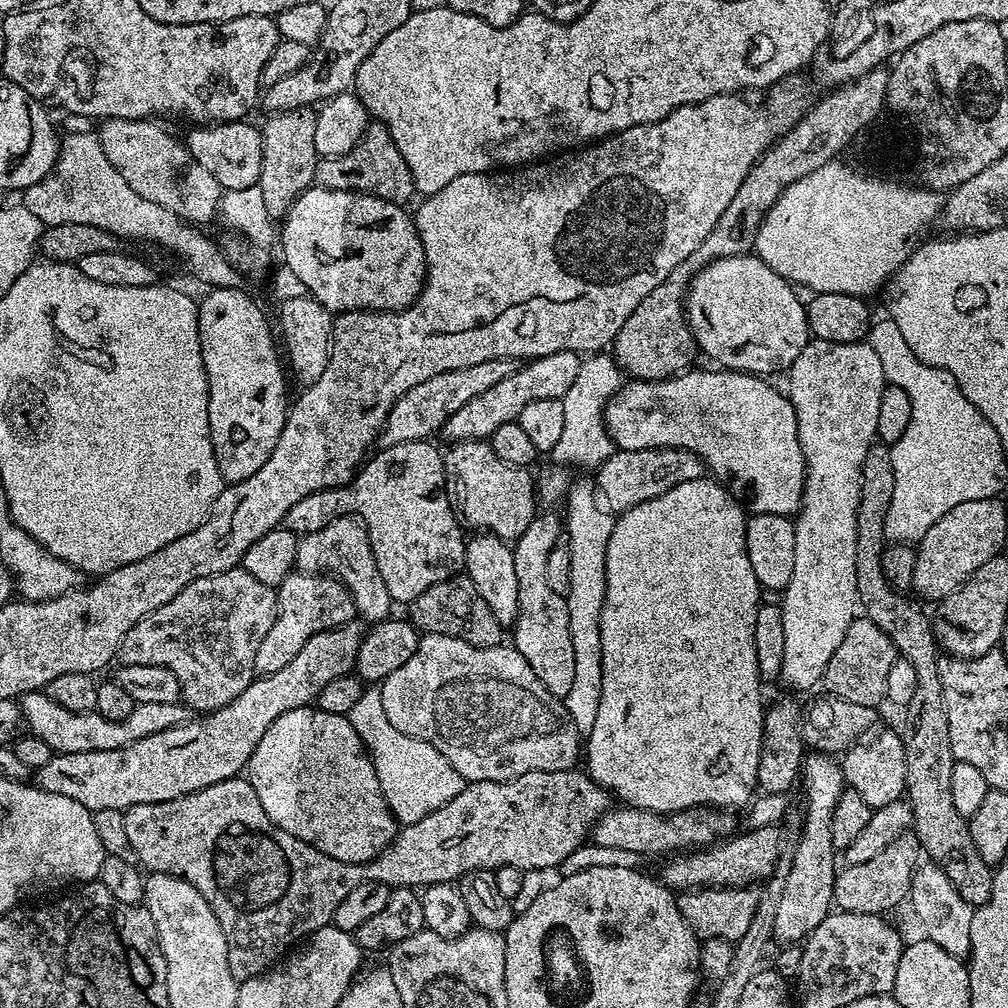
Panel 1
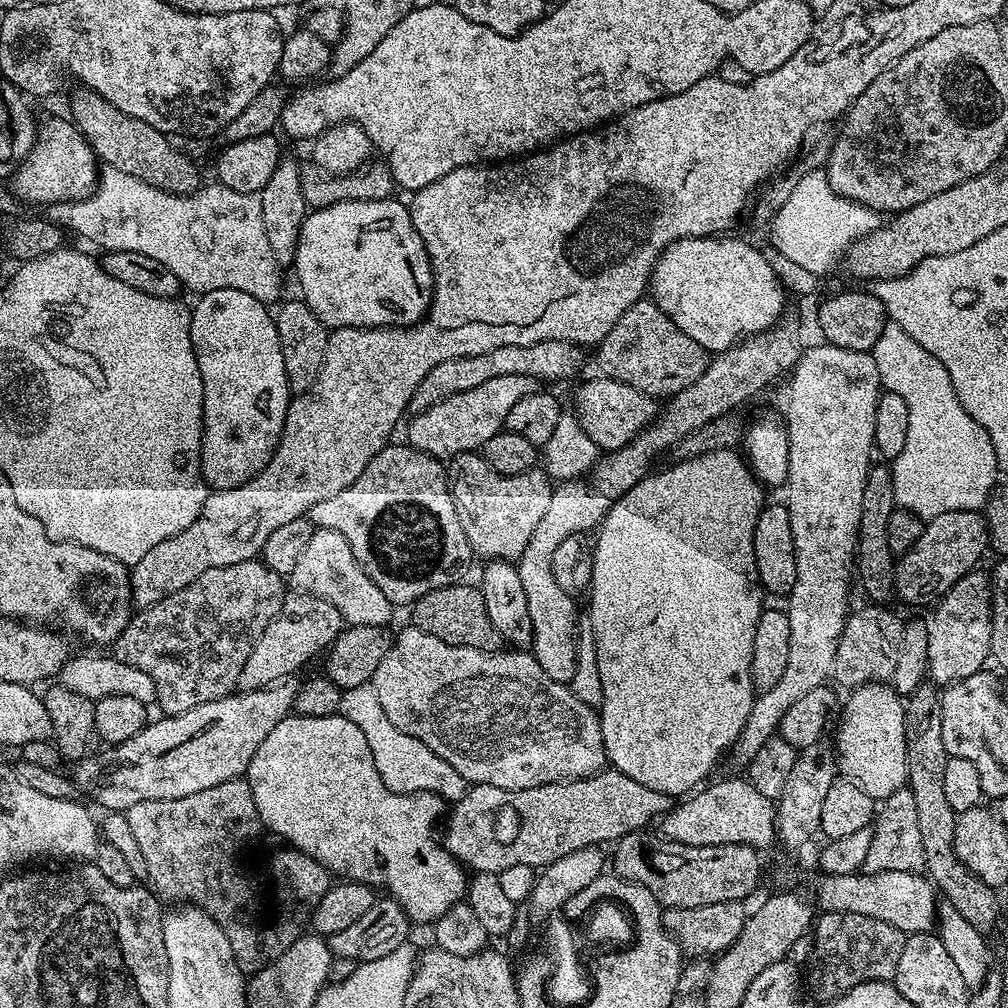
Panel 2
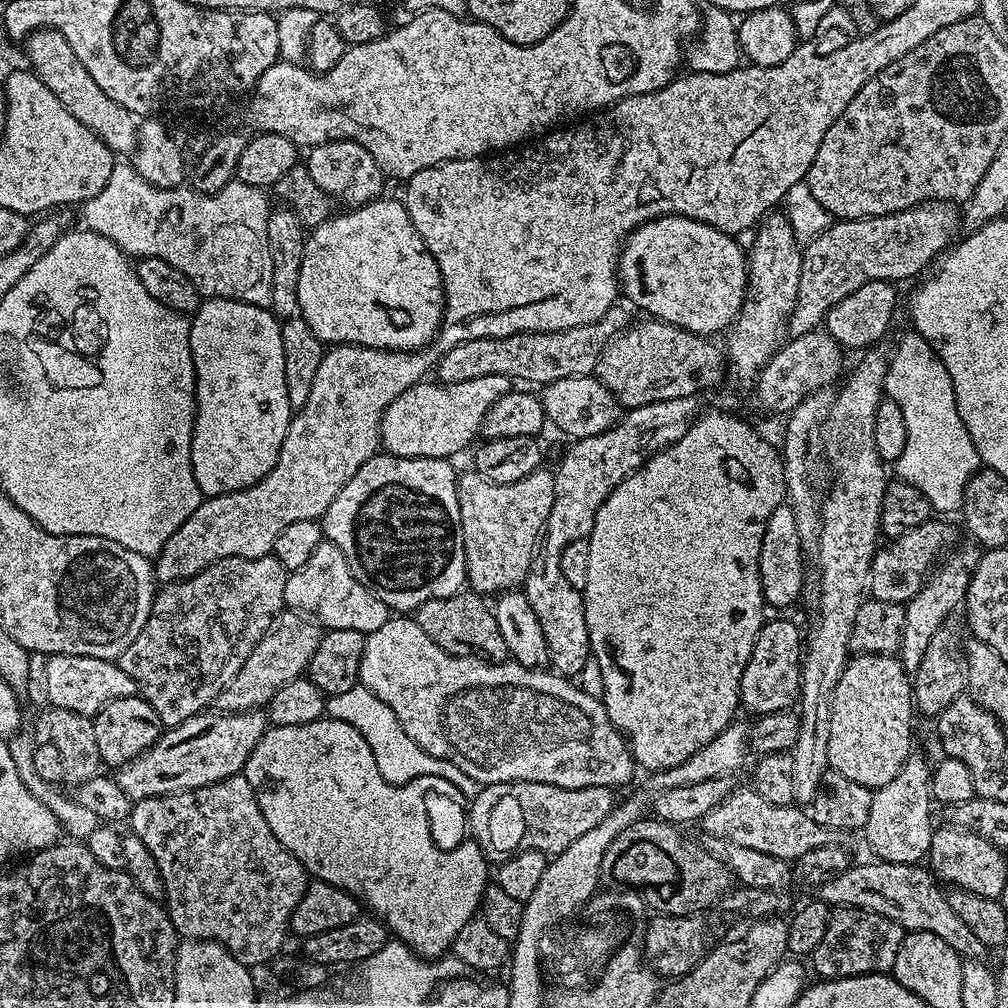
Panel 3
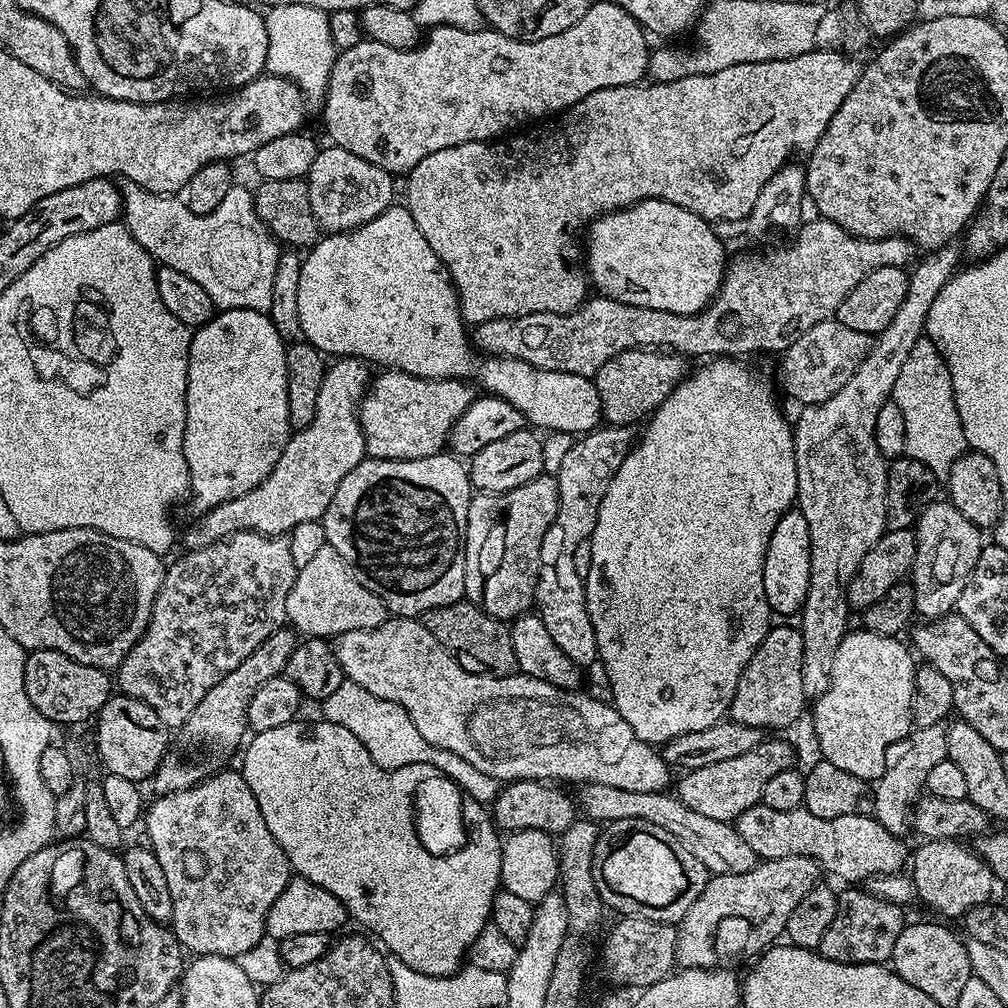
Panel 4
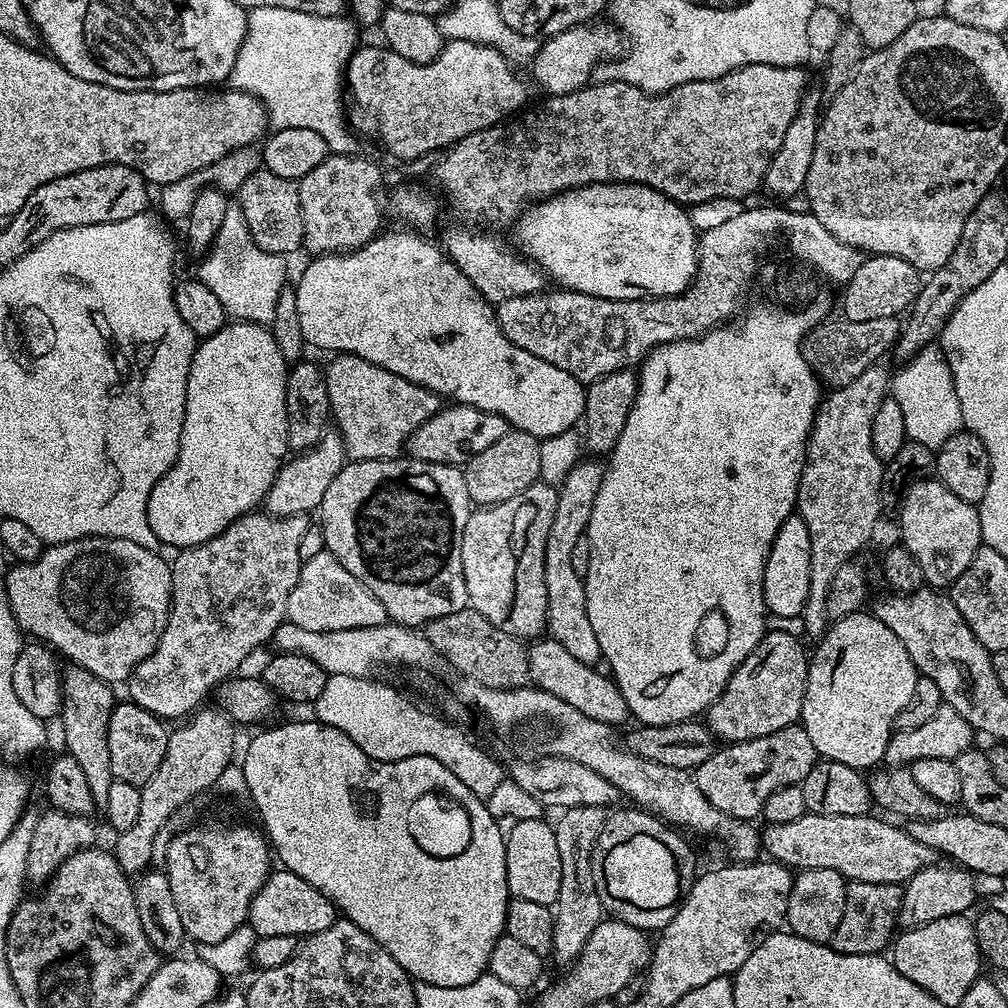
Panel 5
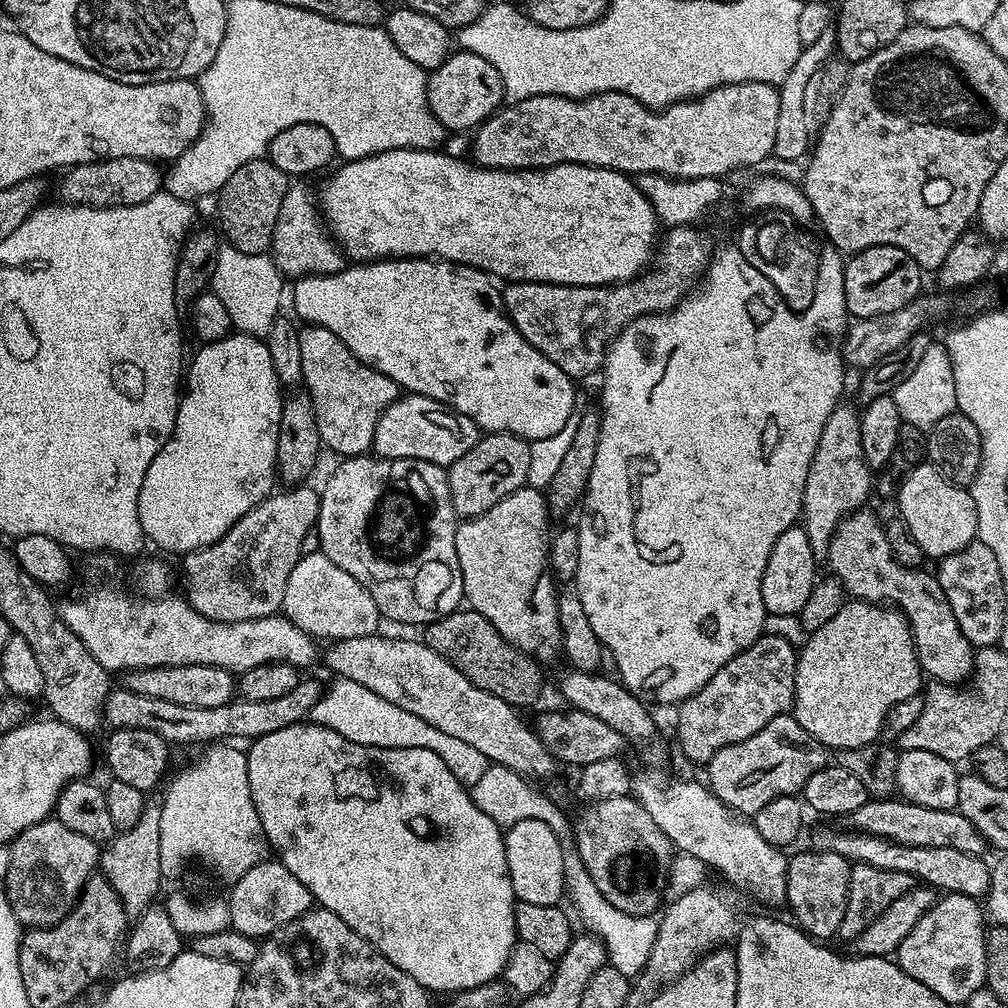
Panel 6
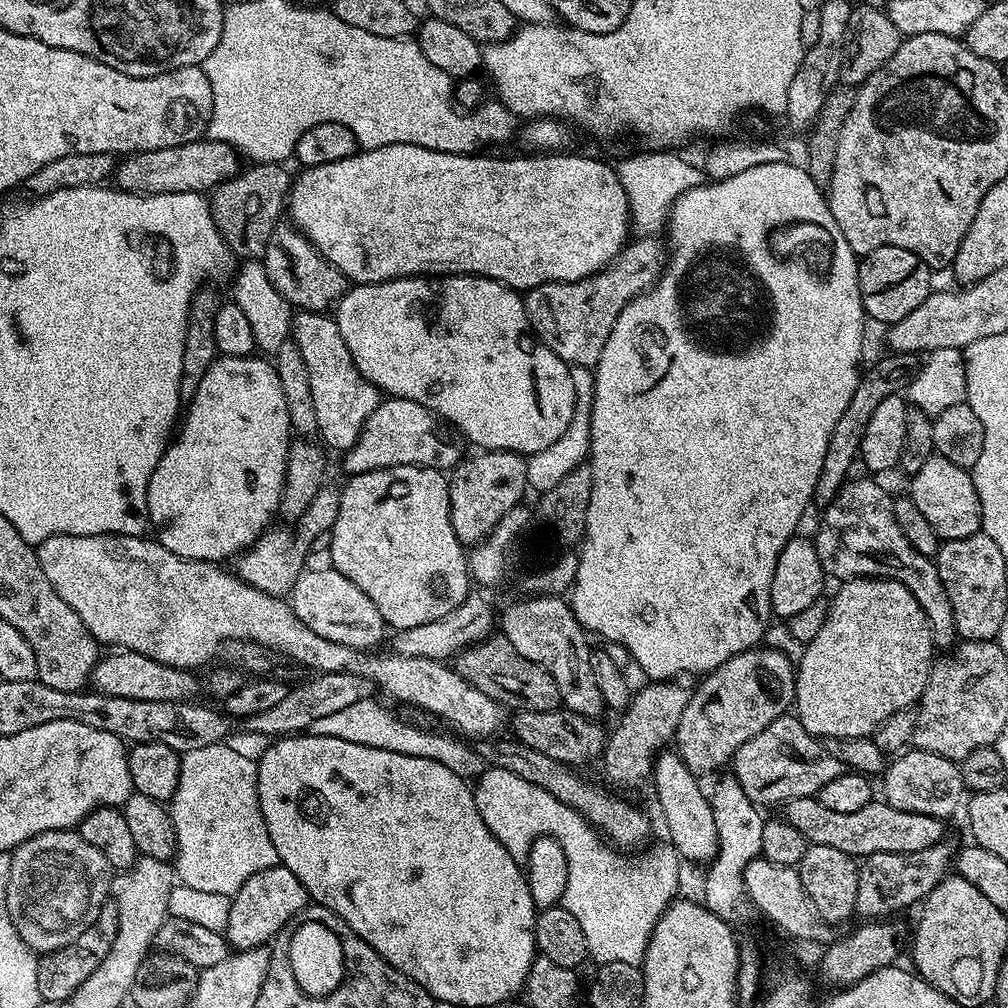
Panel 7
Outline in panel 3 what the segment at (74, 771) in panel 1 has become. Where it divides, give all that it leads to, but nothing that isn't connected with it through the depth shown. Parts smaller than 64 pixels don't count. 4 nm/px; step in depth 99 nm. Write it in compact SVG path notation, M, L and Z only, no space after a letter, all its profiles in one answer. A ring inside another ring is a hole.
M205 710L186 718L178 726L161 731L159 738L138 758L119 765L114 778L132 801L148 796L169 796L171 792L185 792L214 782L222 782L243 773L246 762L266 731L263 711L222 712Z

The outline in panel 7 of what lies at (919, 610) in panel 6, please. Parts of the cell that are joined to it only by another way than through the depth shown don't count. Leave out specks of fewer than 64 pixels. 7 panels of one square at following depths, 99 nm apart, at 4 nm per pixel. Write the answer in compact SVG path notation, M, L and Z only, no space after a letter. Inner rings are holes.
M849 479L828 508L823 509L821 516L824 517L814 535L818 562L836 582L857 578L887 578L902 582L902 586L918 598L918 606L922 606L930 622L933 645L937 649L951 649L958 640L954 610L950 610L946 586L942 578L938 578L936 561L931 556L918 554L918 550L910 546L906 534L902 534L902 526L896 521L893 497L888 497L887 490L876 481L879 479L868 479L872 480Z

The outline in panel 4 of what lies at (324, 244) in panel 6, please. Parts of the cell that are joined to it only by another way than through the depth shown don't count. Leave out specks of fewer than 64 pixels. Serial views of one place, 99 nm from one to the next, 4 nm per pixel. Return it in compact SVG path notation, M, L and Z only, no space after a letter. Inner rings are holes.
M327 147L317 151L314 166L310 166L306 177L310 210L314 210L316 223L325 233L349 232L393 207L393 173L366 162L366 158L358 158L358 154L350 154L350 150Z

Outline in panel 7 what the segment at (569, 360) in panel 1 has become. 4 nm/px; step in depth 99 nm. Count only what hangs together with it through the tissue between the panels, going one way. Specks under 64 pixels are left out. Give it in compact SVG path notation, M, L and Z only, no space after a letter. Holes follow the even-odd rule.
M297 311L292 317L291 343L298 346L302 354L302 362L306 362L306 374L310 374L310 394L314 398L314 411L317 415L317 433L325 449L333 448L337 454L343 454L354 446L358 434L362 434L362 426L370 414L380 405L381 389L373 386L364 373L354 366L354 358L338 330L335 319L323 312Z

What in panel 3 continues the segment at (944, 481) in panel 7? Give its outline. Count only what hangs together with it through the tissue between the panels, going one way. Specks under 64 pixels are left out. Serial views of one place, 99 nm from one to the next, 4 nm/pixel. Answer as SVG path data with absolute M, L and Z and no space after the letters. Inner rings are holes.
M968 542L968 545L957 556L951 556L949 555L929 575L928 580L922 586L922 590L918 590L918 594L914 594L914 598L904 605L904 629L902 630L898 659L904 663L904 668L910 674L915 674L918 670L934 634L938 634L938 630L949 623L948 615L955 608L959 609L963 605L964 596L968 593L968 587L970 586L972 571L975 570L976 564L981 558L981 553L975 543Z

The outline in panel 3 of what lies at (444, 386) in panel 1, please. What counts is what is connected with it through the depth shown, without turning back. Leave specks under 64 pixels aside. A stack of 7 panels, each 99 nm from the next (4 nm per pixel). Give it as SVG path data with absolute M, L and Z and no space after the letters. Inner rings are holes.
M617 306L606 310L598 322L590 326L574 326L570 330L557 332L523 332L510 334L506 338L474 338L470 342L458 342L454 350L440 357L434 365L434 376L441 384L466 382L470 378L482 378L485 374L502 374L513 382L525 380L525 385L543 386L558 382L558 378L591 376L604 347L615 336L629 327L629 309Z

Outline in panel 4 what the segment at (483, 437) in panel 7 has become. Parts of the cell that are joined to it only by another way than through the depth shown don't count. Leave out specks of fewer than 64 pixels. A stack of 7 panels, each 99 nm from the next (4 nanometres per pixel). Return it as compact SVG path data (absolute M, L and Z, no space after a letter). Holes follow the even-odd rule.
M407 206L388 208L382 214L378 214L378 218L374 218L349 232L321 235L320 239L311 248L307 249L300 266L298 314L300 315L300 331L303 339L314 345L322 354L327 354L332 358L356 356L369 365L384 364L380 366L388 370L414 374L418 378L426 378L427 380L468 378L468 375L476 368L477 353L470 343L469 329L460 316L460 299L456 297L456 285L453 284L450 274L438 258L438 254L434 254L434 250L430 250L430 242L426 242L426 238L422 238L422 230L418 230L418 222L414 222ZM485 355L483 359L484 364L476 368L475 383L480 383L485 393L506 398L506 402L516 407L533 429L544 428L545 433L583 434L591 432L601 423L595 379L578 374L542 370L530 366L530 362L522 362L509 356Z

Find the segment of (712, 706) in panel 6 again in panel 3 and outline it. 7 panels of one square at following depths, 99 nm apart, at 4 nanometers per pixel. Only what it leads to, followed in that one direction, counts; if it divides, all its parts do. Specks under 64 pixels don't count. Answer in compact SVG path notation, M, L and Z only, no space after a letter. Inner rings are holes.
M769 619L760 628L758 638L754 642L754 650L746 662L746 670L742 670L740 683L740 703L743 711L753 712L759 718L766 714L789 711L800 698L800 670L802 667L802 632L792 620Z

